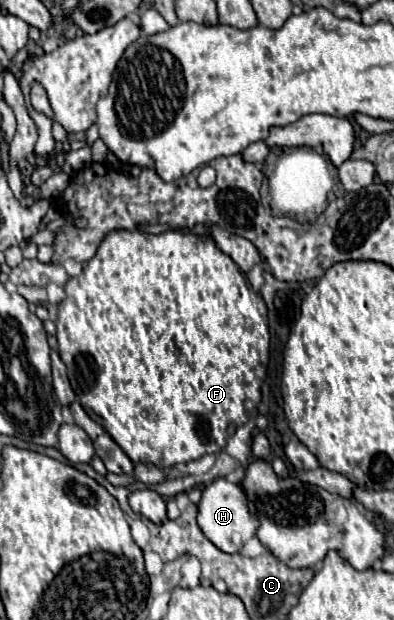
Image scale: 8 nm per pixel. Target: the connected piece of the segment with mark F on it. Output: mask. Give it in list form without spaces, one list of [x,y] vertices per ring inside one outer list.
[[[113,231],[99,245],[95,257],[85,265],[79,277],[71,277],[65,285],[67,297],[59,303],[57,319],[57,341],[61,361],[67,365],[67,375],[77,401],[89,413],[89,417],[103,425],[103,429],[113,437],[113,441],[129,455],[133,463],[151,463],[159,469],[173,467],[179,463],[195,461],[207,453],[221,453],[227,439],[235,429],[247,423],[249,413],[261,401],[261,383],[265,381],[265,365],[259,357],[259,341],[269,341],[267,329],[267,307],[263,297],[249,286],[243,271],[225,255],[211,237],[185,235],[179,231],[167,231],[161,235],[149,235],[141,231]]]

